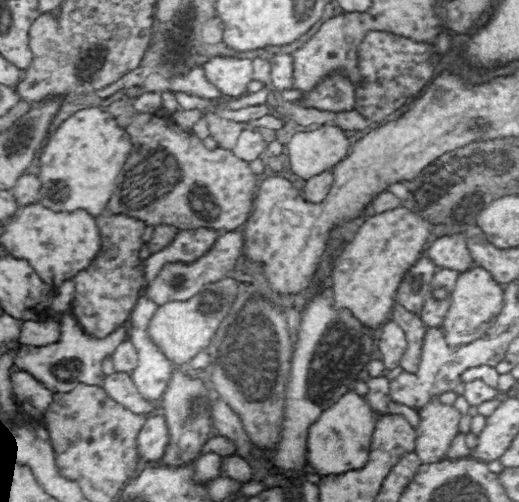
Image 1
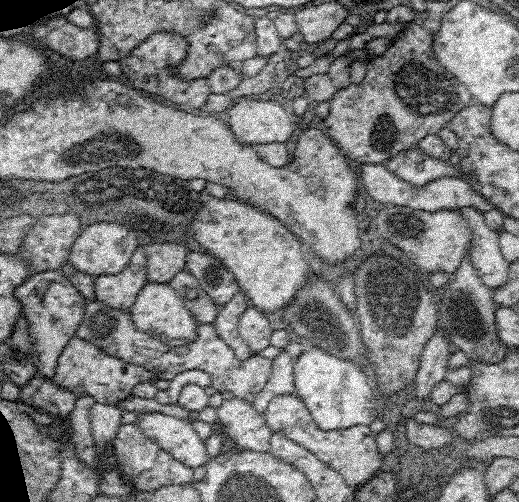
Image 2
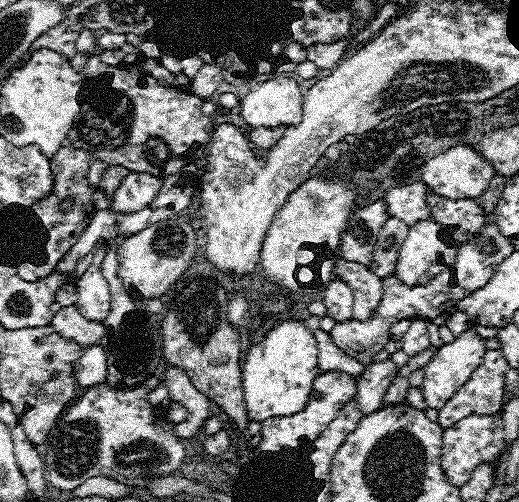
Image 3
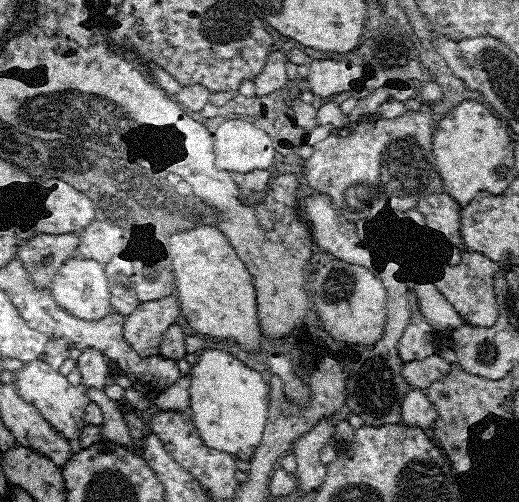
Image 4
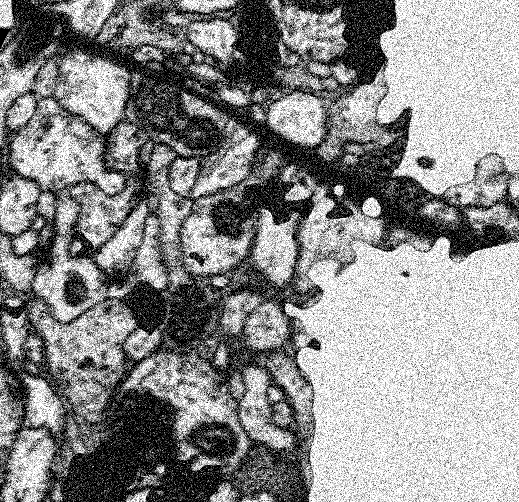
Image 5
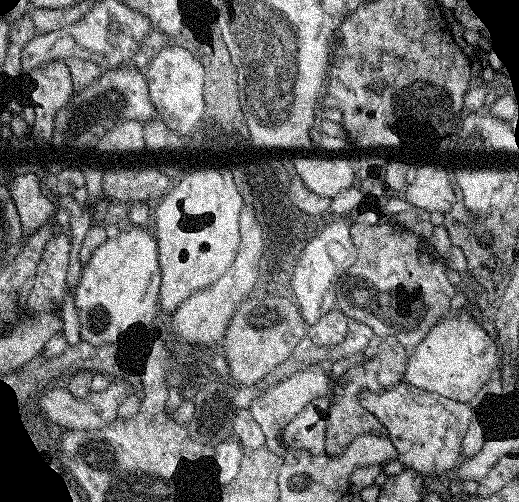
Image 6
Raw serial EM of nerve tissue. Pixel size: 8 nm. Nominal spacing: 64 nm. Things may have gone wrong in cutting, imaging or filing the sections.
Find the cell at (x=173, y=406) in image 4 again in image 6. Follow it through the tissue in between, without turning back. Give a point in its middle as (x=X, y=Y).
(x=95, y=236)

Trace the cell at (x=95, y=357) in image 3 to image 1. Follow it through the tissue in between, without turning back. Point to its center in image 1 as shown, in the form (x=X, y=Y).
(x=153, y=440)

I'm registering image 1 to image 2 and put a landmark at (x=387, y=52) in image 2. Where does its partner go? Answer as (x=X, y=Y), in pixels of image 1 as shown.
(x=176, y=133)

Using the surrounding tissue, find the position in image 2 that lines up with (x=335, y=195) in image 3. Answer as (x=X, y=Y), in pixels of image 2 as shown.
(x=227, y=233)

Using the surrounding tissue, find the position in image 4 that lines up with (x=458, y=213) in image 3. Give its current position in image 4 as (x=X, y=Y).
(x=55, y=245)

